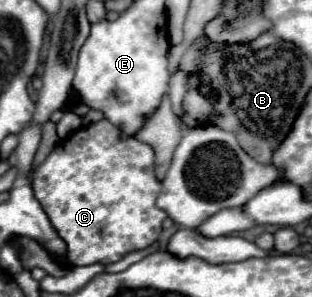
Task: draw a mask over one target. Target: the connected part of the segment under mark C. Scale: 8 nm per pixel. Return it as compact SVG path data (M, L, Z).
M107 119L85 125L77 129L73 137L59 143L33 173L33 191L37 201L41 201L41 207L45 209L53 229L57 229L65 245L69 245L69 257L65 257L65 261L61 261L61 257L53 257L65 267L83 267L95 263L109 265L133 251L143 251L159 239L161 223L167 217L167 213L155 205L161 183L155 179L153 149L135 137L121 139L119 129Z

